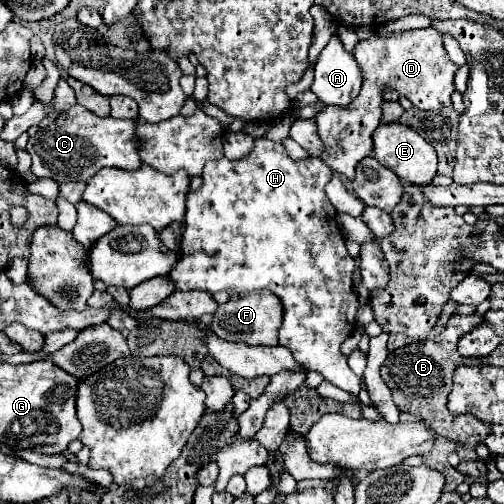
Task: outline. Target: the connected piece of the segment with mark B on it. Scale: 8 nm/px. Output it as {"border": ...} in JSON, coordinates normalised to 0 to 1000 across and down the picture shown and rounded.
{"border":[[[901,625],[889,633],[885,653],[873,665],[829,677],[829,681],[817,677],[802,688],[774,696],[754,732],[754,744],[758,744],[762,760],[770,764],[770,772],[778,776],[778,792],[794,815],[806,815],[806,819],[837,831],[845,843],[853,843],[861,851],[865,863],[877,863],[877,867],[885,867],[901,879],[917,879],[917,883],[948,883],[972,859],[972,843],[948,835],[944,827],[897,823],[885,812],[885,788],[893,780],[897,740],[909,724],[921,720],[921,708],[909,700],[905,681],[921,661],[929,661],[929,653],[937,657],[937,641],[952,641],[952,637],[956,637],[956,629],[944,629],[944,625],[929,625],[929,629]]]}

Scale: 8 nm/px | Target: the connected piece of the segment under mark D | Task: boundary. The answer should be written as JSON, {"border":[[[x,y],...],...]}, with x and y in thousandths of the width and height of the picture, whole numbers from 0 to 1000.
{"border":[[[853,54],[798,65],[746,65],[734,77],[710,81],[702,93],[702,113],[722,157],[706,200],[698,200],[690,216],[647,208],[623,228],[631,268],[647,292],[639,319],[690,355],[702,355],[706,323],[738,304],[738,264],[756,246],[758,185],[766,177],[782,177],[837,220],[889,212],[897,208],[893,188],[901,185],[901,145],[909,137],[909,129],[885,109],[873,65]]]}

